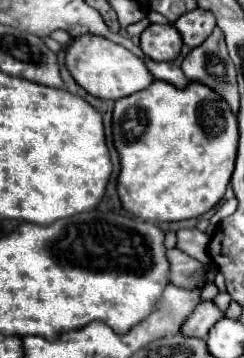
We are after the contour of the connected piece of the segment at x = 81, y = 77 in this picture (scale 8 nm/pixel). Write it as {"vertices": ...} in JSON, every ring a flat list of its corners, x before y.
{"vertices":[[100,37,72,39,66,51,66,67,82,89,86,89,90,95,100,97,100,99,116,101,116,99,122,99,146,89,154,81,152,73,148,73,142,59,132,55,126,47,112,43,108,39,100,39]]}

